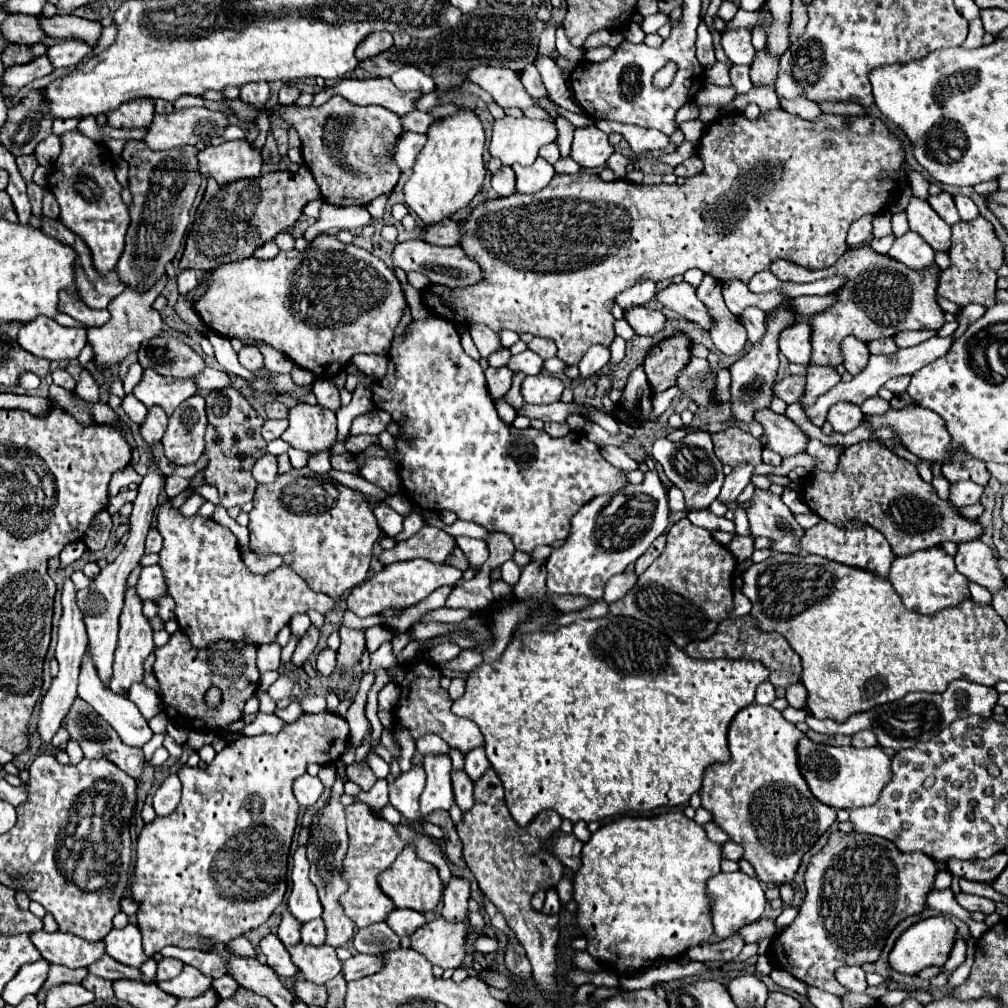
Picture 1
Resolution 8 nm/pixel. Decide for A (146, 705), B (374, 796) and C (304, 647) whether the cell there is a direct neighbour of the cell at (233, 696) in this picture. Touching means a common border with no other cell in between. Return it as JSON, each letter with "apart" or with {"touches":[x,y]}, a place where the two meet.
{"A":{"touches":[161,702]},"B":"apart","C":"apart"}

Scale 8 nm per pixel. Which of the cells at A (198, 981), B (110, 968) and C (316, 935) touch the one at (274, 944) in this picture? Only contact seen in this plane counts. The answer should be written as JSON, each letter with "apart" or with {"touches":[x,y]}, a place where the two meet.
{"A":"apart","B":"apart","C":"apart"}

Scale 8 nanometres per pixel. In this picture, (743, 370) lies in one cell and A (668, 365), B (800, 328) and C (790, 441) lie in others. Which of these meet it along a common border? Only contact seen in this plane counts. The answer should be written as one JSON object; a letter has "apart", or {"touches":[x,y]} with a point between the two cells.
{"A":"apart","B":{"touches":[780,333]},"C":{"touches":[760,411]}}

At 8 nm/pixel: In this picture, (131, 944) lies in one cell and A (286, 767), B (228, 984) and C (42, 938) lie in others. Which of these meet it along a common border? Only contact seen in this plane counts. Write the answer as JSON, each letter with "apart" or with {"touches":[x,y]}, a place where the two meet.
{"A":{"touches":[141,941]},"B":"apart","C":{"touches":[103,946]}}

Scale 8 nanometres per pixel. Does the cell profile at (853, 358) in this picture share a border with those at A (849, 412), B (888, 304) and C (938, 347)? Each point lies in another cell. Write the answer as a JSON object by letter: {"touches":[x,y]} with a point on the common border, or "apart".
{"A":"apart","B":{"touches":[845,339]},"C":{"touches":[864,367]}}

